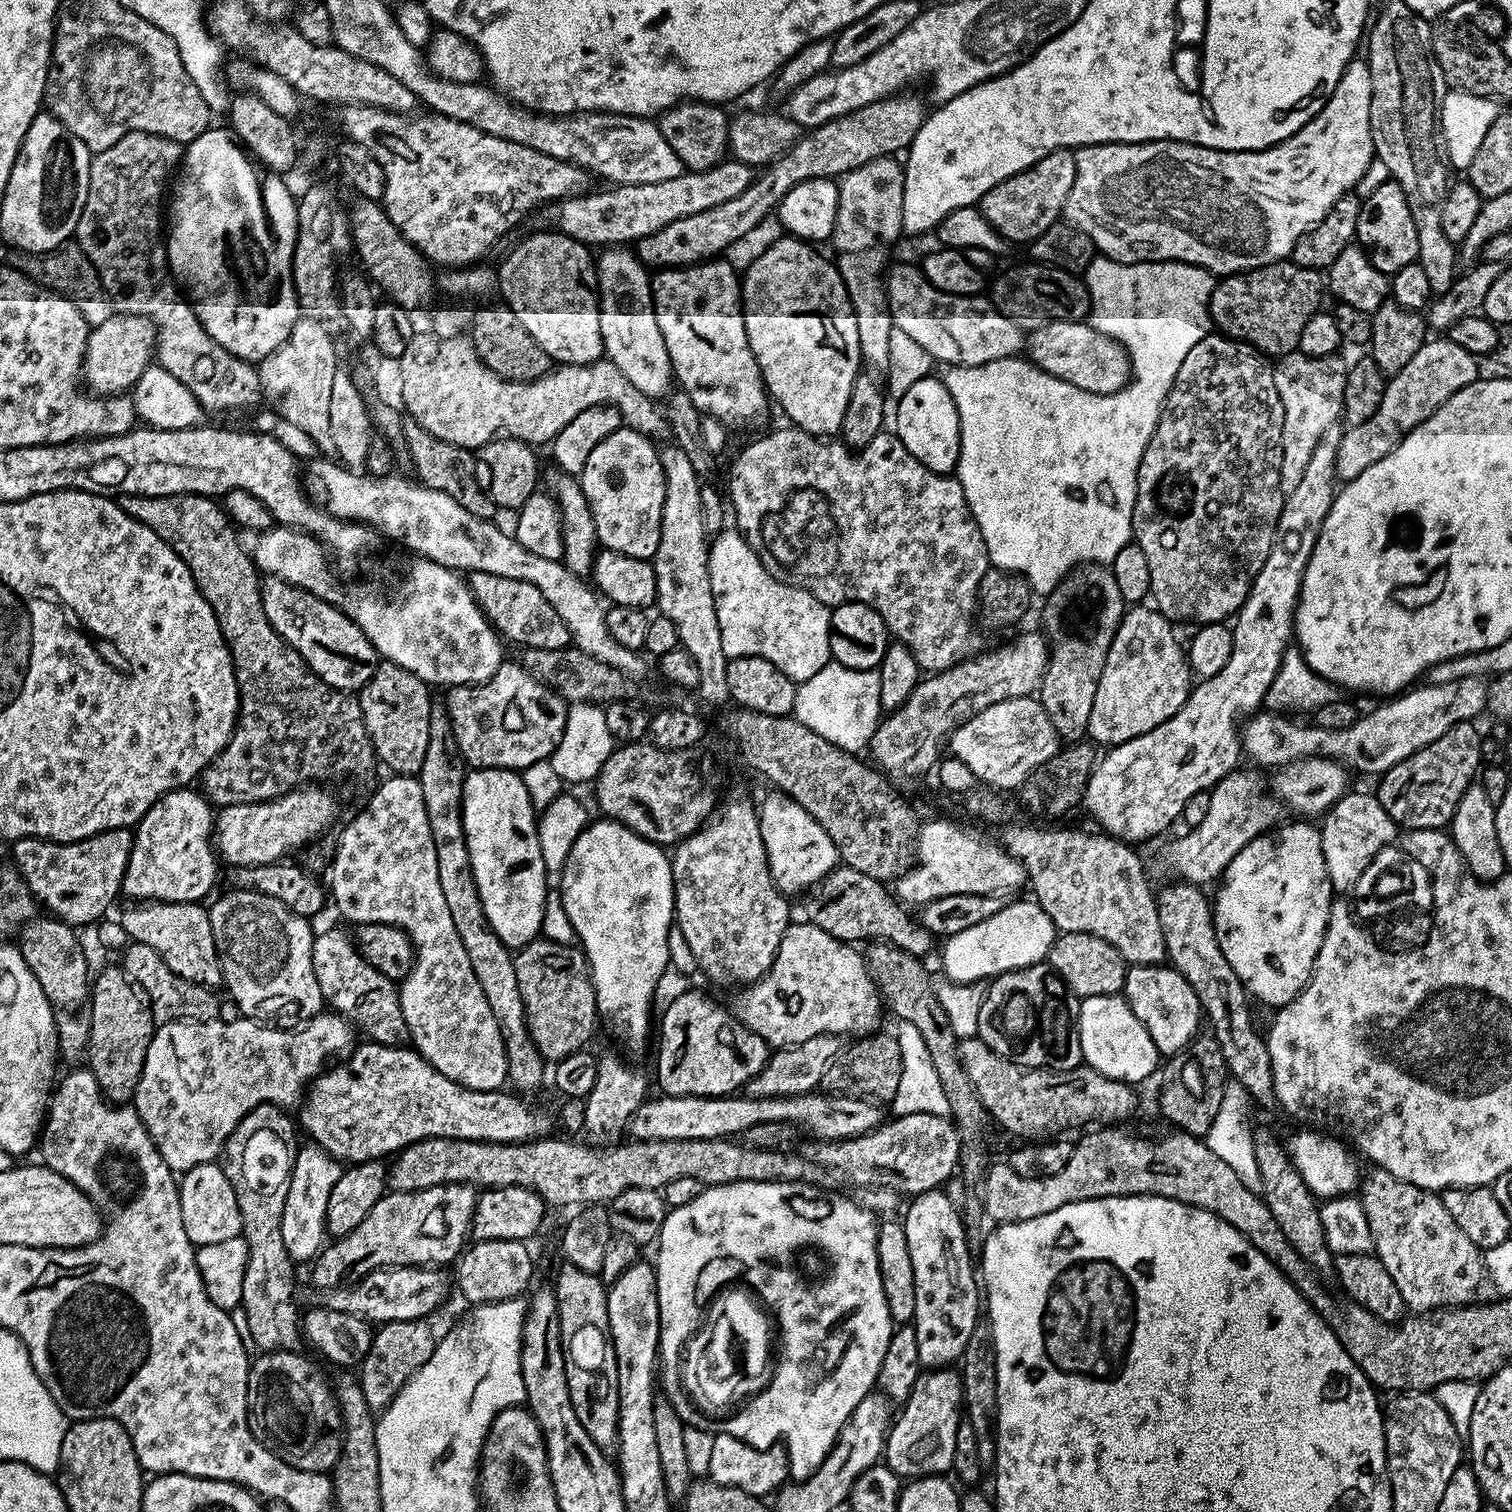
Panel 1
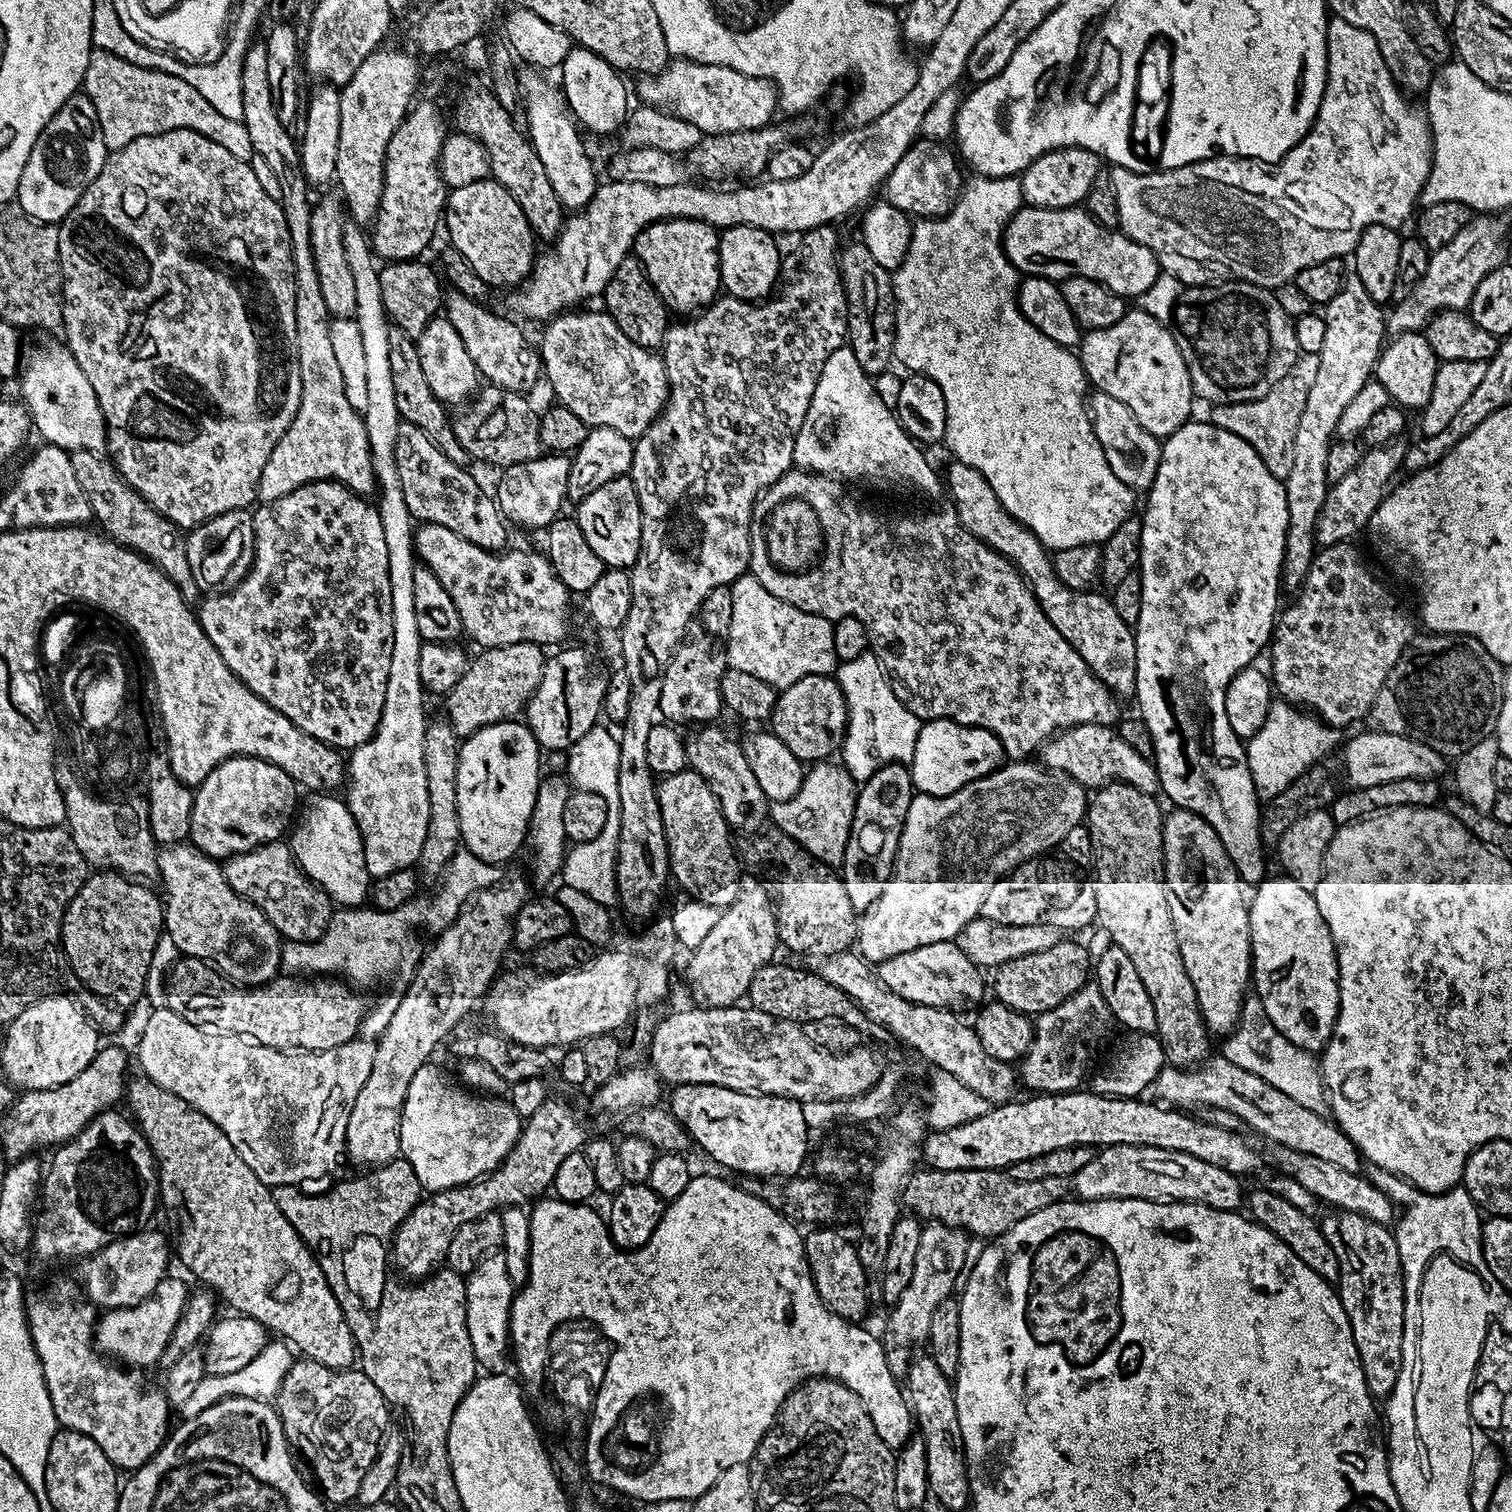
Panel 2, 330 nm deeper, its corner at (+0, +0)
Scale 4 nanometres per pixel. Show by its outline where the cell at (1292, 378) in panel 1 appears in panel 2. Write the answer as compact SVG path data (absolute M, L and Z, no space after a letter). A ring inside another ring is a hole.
M1301 352L1300 357L1290 366L1286 378L1274 382L1274 386L1262 398L1251 400L1250 402L1238 402L1237 404L1217 404L1211 409L1211 423L1218 425L1222 430L1230 430L1230 434L1238 434L1238 438L1246 441L1252 449L1260 455L1264 465L1279 480L1285 481L1294 466L1294 434L1298 434L1298 421L1302 419L1302 409L1306 406L1306 397L1310 395L1310 390L1318 375L1318 362L1320 353L1318 352Z

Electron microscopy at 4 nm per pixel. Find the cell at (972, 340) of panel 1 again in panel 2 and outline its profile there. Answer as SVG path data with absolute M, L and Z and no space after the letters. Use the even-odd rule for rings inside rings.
M1105 392L1091 393L1090 415L1094 434L1106 454L1106 462L1110 462L1110 470L1114 475L1133 490L1151 489L1160 461L1161 441L1141 426L1138 418L1134 418L1130 406L1126 406L1126 402L1118 402L1118 398L1110 398L1110 394Z

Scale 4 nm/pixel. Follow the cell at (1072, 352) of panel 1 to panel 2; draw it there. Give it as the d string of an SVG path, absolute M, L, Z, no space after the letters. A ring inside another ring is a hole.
M1146 310L1135 311L1125 311L1114 326L1085 331L1078 345L1078 364L1095 391L1126 402L1150 435L1163 438L1188 423L1193 415L1192 383L1175 335Z

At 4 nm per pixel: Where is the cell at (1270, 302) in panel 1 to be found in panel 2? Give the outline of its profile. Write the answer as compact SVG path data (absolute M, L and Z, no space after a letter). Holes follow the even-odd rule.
M1242 280L1213 282L1207 286L1185 287L1183 291L1181 291L1179 300L1176 302L1176 309L1172 312L1170 324L1174 329L1178 350L1186 362L1186 370L1190 374L1193 393L1195 393L1199 399L1201 396L1202 399L1209 400L1209 405L1212 406L1217 404L1250 402L1251 400L1262 398L1262 394L1269 392L1269 390L1274 386L1274 382L1279 382L1280 379L1286 378L1286 374L1290 370L1290 366L1294 366L1294 362L1301 354L1300 347L1298 346L1298 338L1296 337L1296 326L1293 317L1288 316L1286 314L1286 310L1282 310L1282 306L1278 306L1278 298L1276 297L1275 291L1267 288L1259 288L1257 284L1246 284Z

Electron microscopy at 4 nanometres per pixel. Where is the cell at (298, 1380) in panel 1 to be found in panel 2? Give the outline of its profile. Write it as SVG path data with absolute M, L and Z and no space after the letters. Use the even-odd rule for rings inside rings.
M300 1358L288 1367L286 1378L282 1378L282 1386L274 1397L274 1407L280 1416L289 1448L312 1467L311 1479L318 1488L320 1483L323 1499L329 1505L353 1503L358 1486L362 1486L362 1478L366 1478L366 1470L370 1470L374 1458L380 1453L380 1443L390 1428L390 1409L378 1386L366 1378L363 1370L341 1370Z

